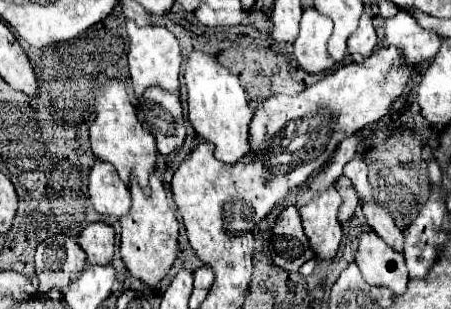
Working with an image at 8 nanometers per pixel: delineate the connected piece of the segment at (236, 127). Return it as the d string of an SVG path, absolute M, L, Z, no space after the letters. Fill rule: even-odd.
M191 52L185 62L185 86L189 90L189 122L195 132L215 146L215 158L225 164L237 164L245 156L253 156L249 146L251 108L239 78L223 68L217 58L205 52Z

